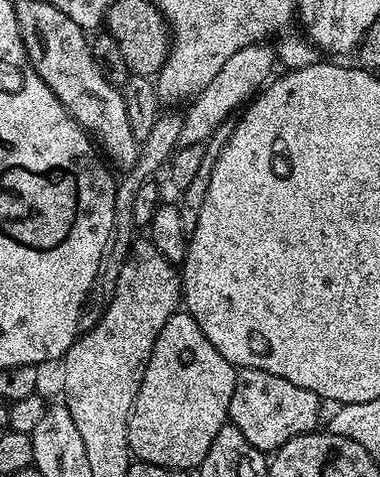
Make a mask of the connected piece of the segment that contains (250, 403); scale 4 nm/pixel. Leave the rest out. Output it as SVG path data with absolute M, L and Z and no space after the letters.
M243 367L236 377L236 389L232 389L228 419L240 429L248 444L263 453L273 453L292 441L292 437L315 430L322 407L323 400L312 389L300 389L300 385L292 385L292 381L284 381L284 377L276 377L276 373L264 369Z

